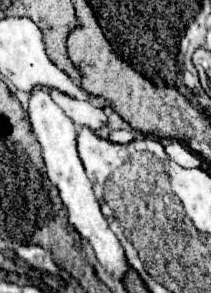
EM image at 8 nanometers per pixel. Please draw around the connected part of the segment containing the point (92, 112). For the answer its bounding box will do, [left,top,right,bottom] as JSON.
[49,90,107,130]

